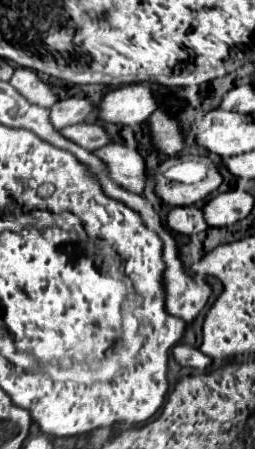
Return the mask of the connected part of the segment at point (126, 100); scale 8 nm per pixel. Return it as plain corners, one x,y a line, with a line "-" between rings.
127,84
111,90
99,104
101,118
113,124
145,124
151,112
157,110
157,100
145,84

